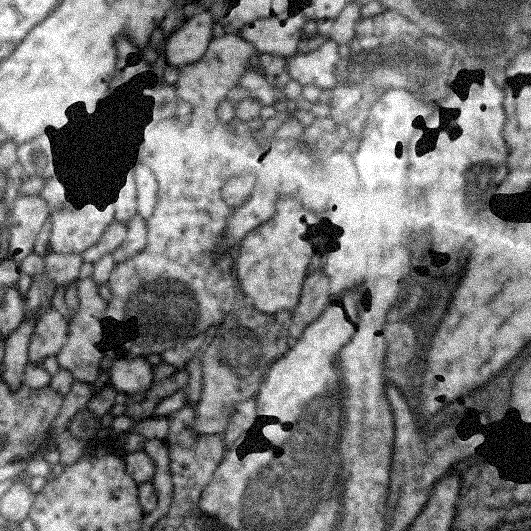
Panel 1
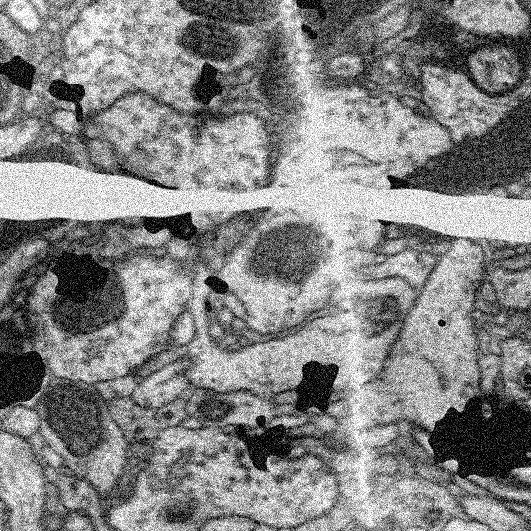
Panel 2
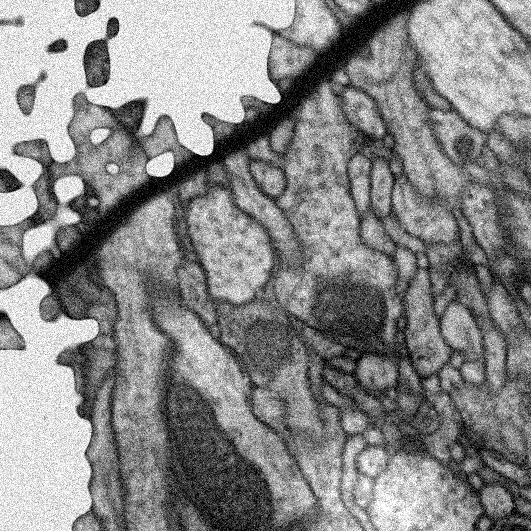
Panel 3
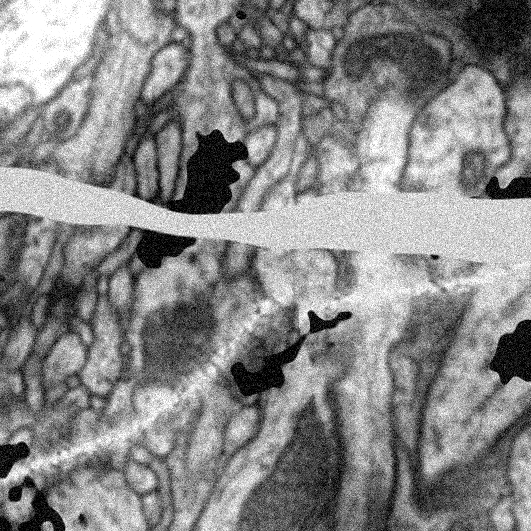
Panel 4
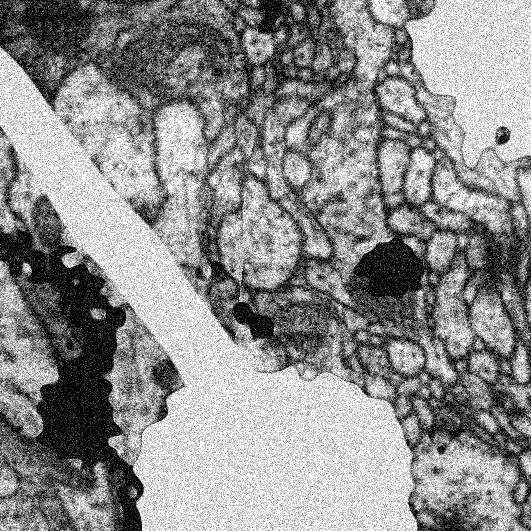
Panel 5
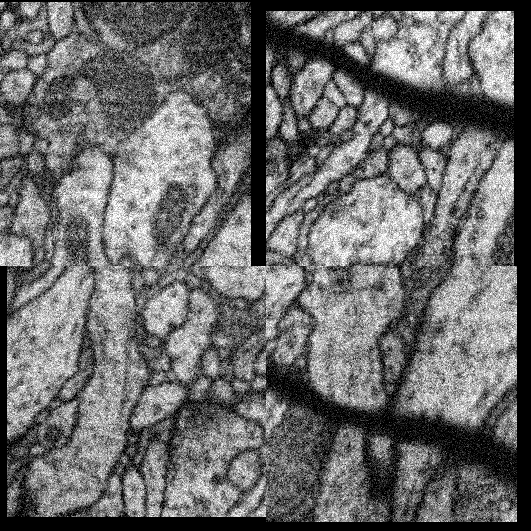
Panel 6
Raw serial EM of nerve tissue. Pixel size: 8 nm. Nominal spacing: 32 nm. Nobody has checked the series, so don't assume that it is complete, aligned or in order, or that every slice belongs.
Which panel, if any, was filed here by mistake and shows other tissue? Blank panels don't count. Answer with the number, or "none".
2

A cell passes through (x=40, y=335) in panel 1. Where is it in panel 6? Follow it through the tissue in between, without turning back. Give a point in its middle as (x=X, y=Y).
(x=307, y=87)

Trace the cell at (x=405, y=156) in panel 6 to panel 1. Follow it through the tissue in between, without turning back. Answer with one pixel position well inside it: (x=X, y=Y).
(x=139, y=466)

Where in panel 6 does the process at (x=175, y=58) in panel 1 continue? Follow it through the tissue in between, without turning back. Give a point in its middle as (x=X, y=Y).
(x=168, y=308)

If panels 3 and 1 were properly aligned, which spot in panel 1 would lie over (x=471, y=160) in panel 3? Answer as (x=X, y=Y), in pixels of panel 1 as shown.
(x=32, y=176)

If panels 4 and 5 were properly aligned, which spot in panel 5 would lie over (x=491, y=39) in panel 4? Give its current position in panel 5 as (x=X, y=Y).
(x=66, y=36)

